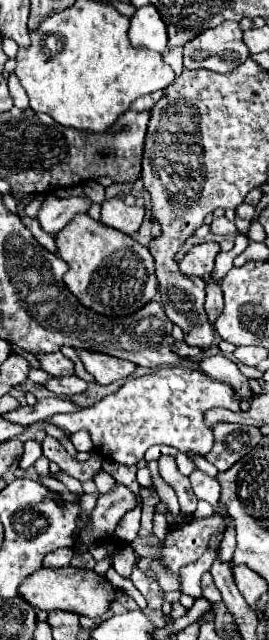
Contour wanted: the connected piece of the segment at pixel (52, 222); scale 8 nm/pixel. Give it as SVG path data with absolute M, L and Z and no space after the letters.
M55 195L47 197L37 219L41 223L41 227L47 233L57 233L59 229L63 229L75 215L79 213L87 213L91 209L91 199L89 197L67 197L67 199L59 199Z

